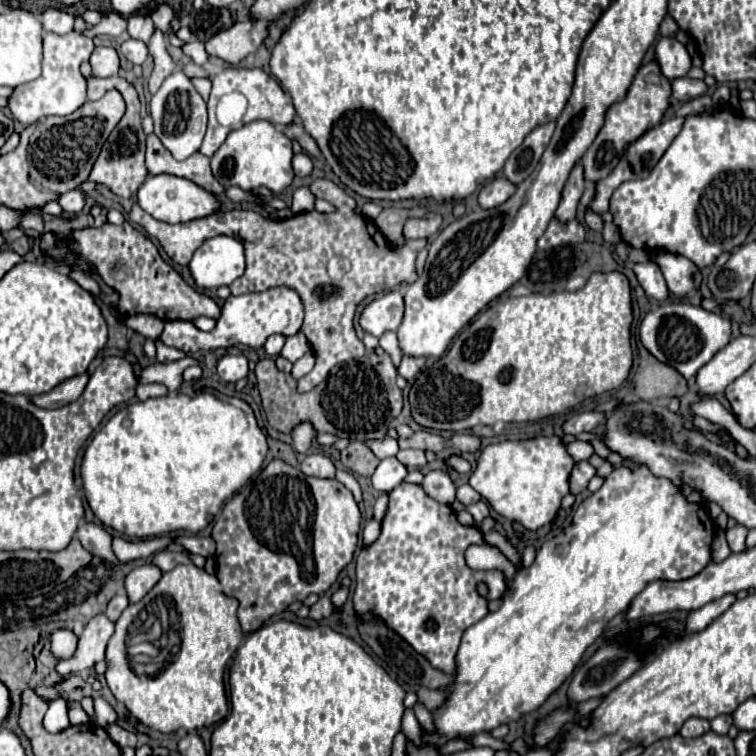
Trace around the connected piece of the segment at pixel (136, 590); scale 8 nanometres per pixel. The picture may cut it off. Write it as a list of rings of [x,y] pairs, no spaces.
[[[145,564],[139,568],[133,568],[129,576],[125,578],[125,588],[131,602],[139,602],[159,580],[163,572],[155,564]]]

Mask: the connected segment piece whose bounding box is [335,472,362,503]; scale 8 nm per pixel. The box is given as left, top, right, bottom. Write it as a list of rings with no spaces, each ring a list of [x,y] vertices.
[[[336,472],[335,478],[351,491],[357,503],[362,500],[362,490],[350,472]]]

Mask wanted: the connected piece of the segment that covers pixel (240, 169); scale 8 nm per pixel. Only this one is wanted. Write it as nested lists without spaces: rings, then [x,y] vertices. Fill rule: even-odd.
[[[255,120],[255,122],[245,124],[239,130],[233,130],[227,136],[227,140],[211,158],[211,170],[223,188],[239,186],[243,190],[257,190],[265,186],[271,192],[279,194],[295,178],[291,160],[293,160],[291,140],[267,120]]]

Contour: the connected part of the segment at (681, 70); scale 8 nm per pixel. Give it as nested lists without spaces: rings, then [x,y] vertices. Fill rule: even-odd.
[[[661,38],[655,46],[655,62],[661,66],[661,74],[669,80],[681,78],[691,68],[691,58],[685,46],[677,38]]]

